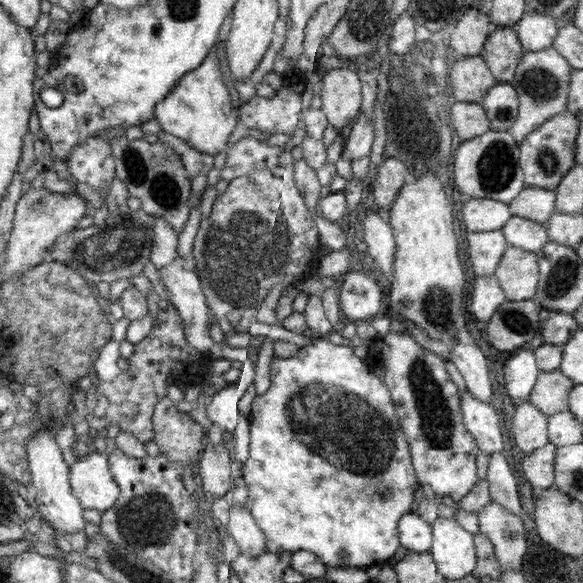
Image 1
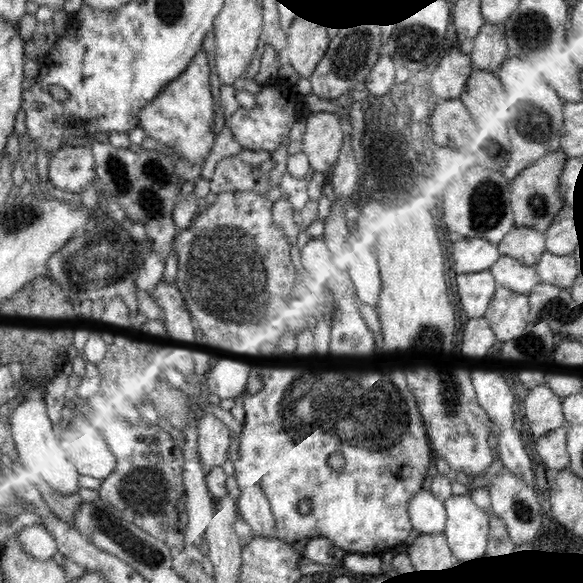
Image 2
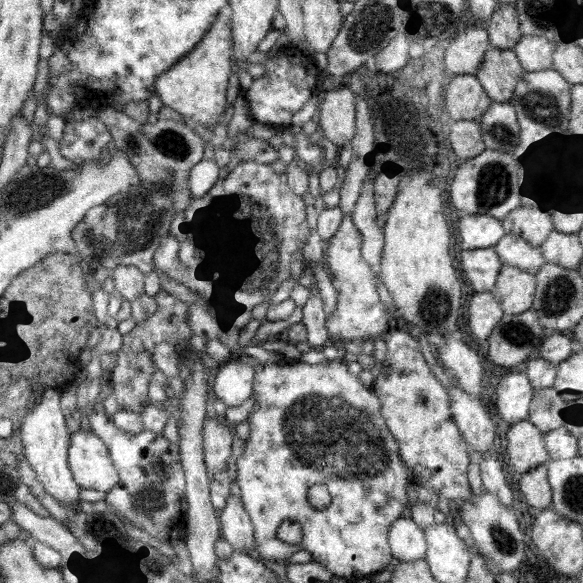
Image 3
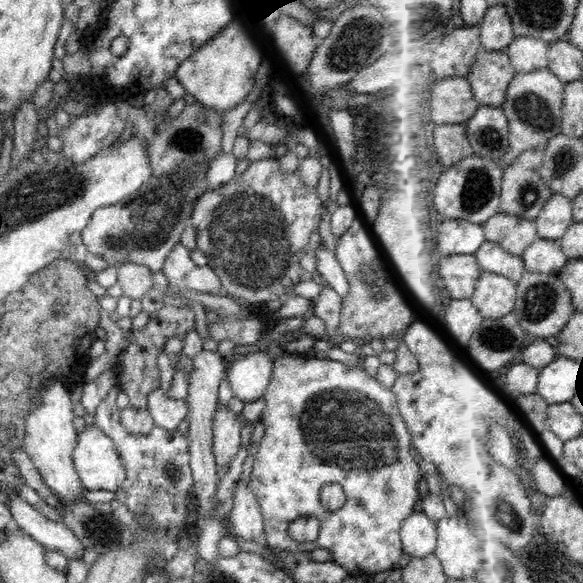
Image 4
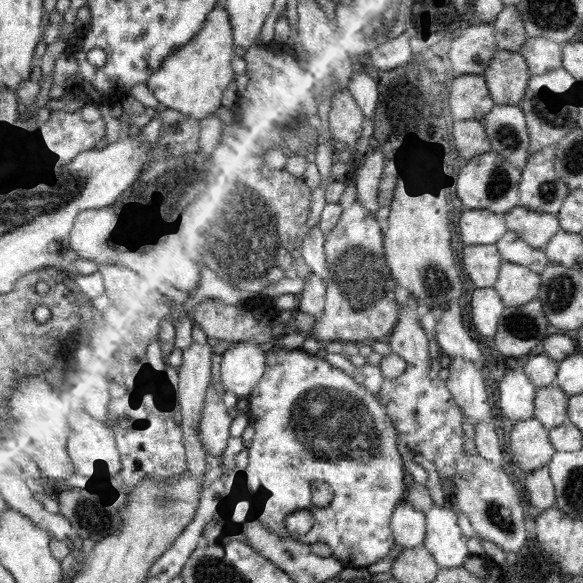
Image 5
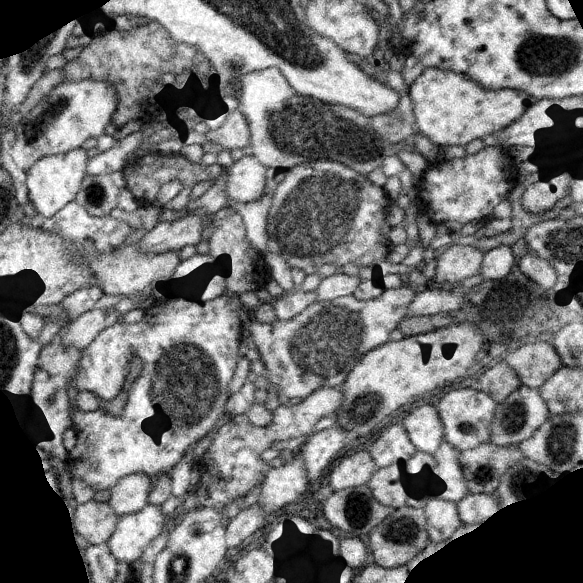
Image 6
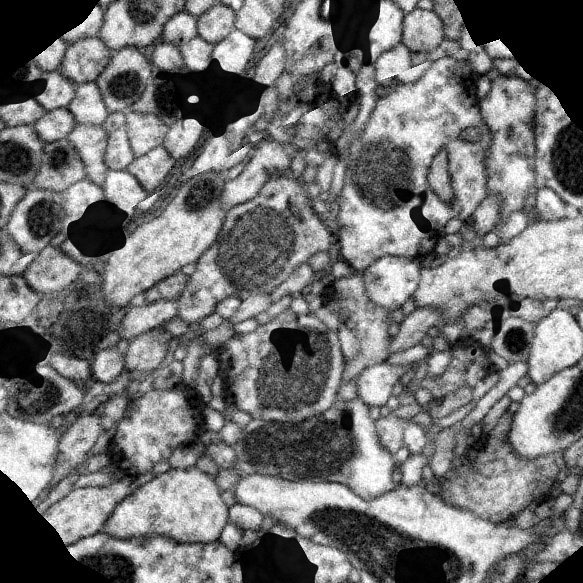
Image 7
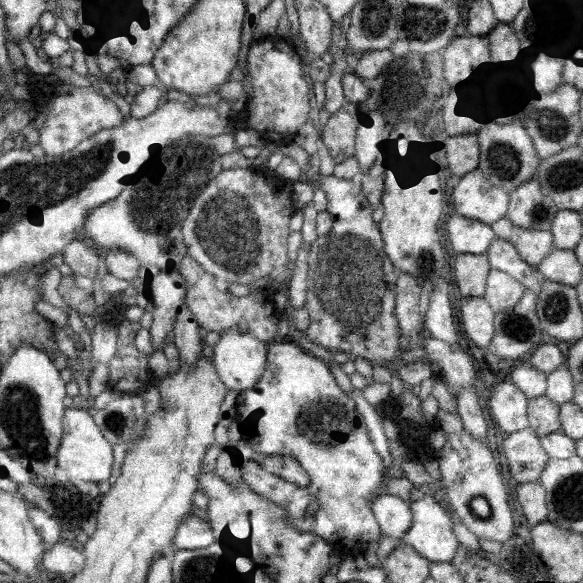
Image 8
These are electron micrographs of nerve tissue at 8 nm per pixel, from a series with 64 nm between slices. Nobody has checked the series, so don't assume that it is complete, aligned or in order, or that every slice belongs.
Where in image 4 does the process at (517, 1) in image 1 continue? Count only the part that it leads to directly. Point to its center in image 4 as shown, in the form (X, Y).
(498, 31)

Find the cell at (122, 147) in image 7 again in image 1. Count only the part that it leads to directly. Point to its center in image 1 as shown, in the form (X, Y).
(522, 232)

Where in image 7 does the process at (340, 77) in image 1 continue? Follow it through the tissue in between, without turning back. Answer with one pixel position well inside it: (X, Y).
(145, 352)

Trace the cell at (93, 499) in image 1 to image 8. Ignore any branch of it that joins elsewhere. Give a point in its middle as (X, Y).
(85, 454)

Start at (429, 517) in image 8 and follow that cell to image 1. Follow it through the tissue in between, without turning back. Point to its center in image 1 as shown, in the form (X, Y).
(453, 550)

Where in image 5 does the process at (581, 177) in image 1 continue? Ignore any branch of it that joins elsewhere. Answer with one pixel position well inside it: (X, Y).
(577, 213)

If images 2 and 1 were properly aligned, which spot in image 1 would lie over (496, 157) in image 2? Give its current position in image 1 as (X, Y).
(506, 122)

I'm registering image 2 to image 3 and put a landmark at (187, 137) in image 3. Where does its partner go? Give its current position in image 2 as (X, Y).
(171, 164)

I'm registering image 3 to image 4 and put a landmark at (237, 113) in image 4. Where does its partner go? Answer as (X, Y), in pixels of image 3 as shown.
(215, 120)

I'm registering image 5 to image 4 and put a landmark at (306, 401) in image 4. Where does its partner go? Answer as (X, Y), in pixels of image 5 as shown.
(294, 399)

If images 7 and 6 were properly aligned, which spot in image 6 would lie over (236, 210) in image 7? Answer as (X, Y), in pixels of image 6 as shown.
(338, 381)

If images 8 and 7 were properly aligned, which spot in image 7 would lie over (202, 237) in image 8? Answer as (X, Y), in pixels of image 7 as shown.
(316, 391)

